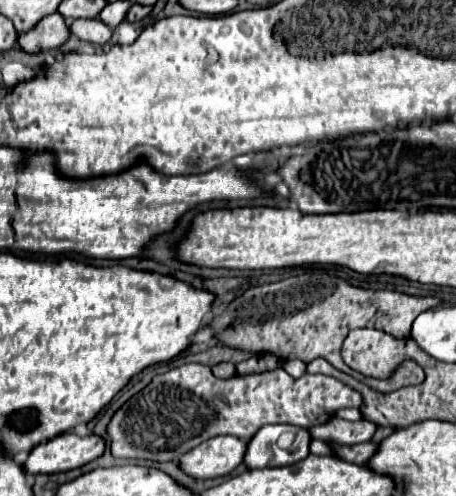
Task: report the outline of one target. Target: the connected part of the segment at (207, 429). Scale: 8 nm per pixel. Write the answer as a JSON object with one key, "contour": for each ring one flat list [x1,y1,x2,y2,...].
{"contour":[[182,364,152,382,120,406,106,426,108,448,114,458,168,462,178,460,214,436,250,440,264,424,296,424,310,428,328,422,340,408,362,405,359,392,332,376,288,376,282,368,220,380,204,364]]}

